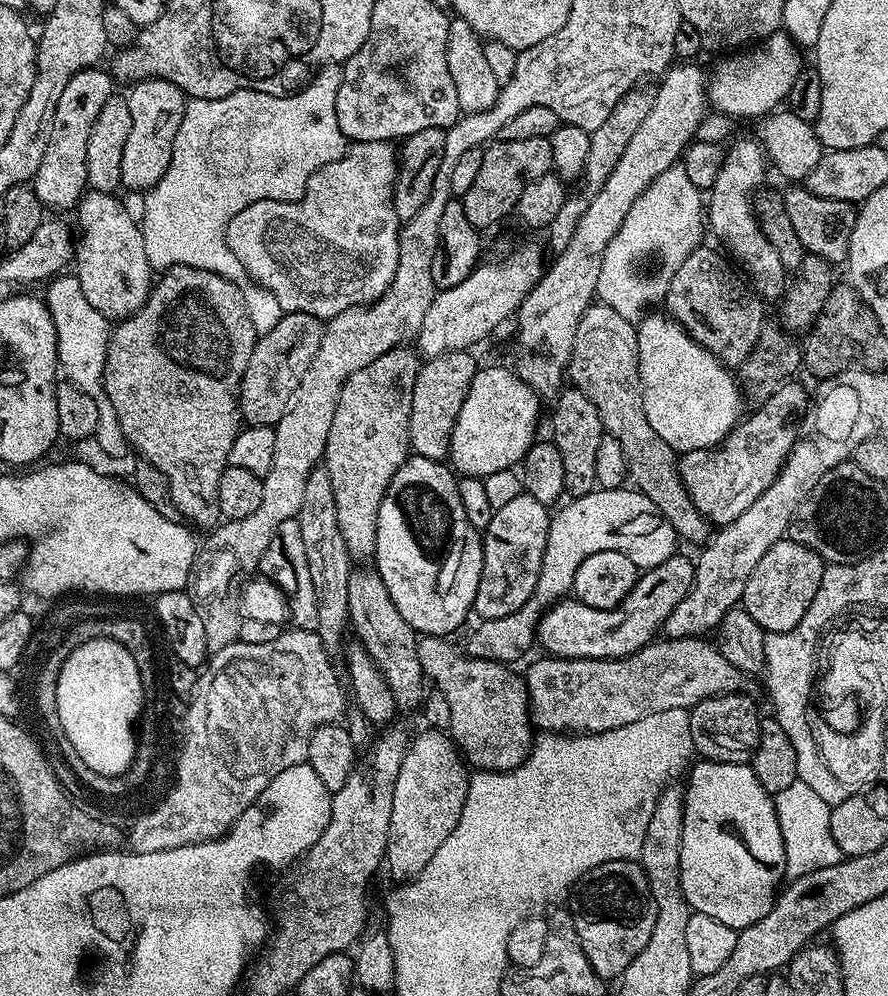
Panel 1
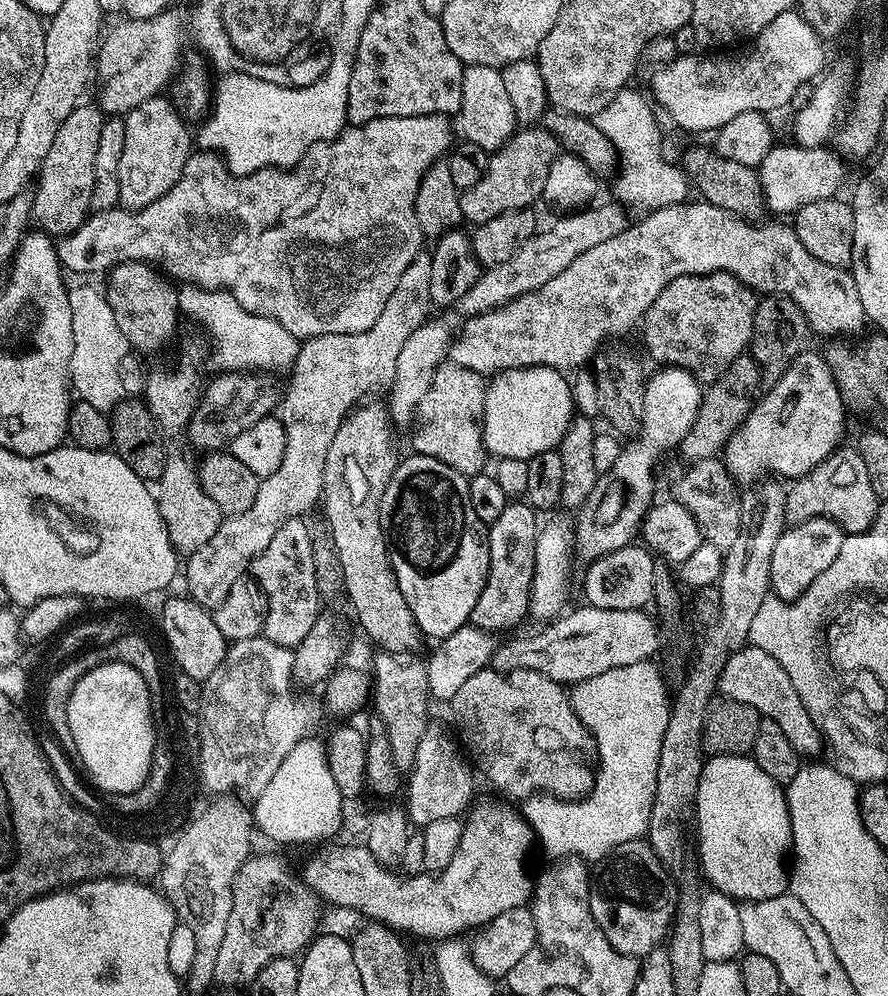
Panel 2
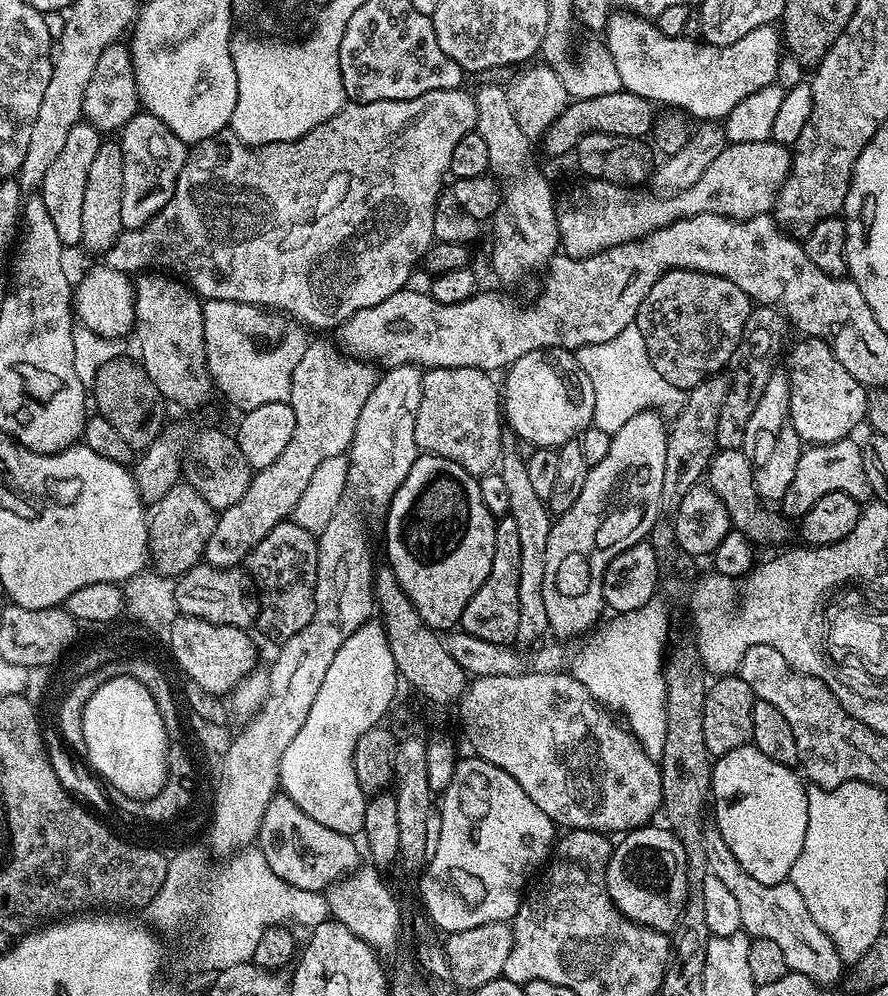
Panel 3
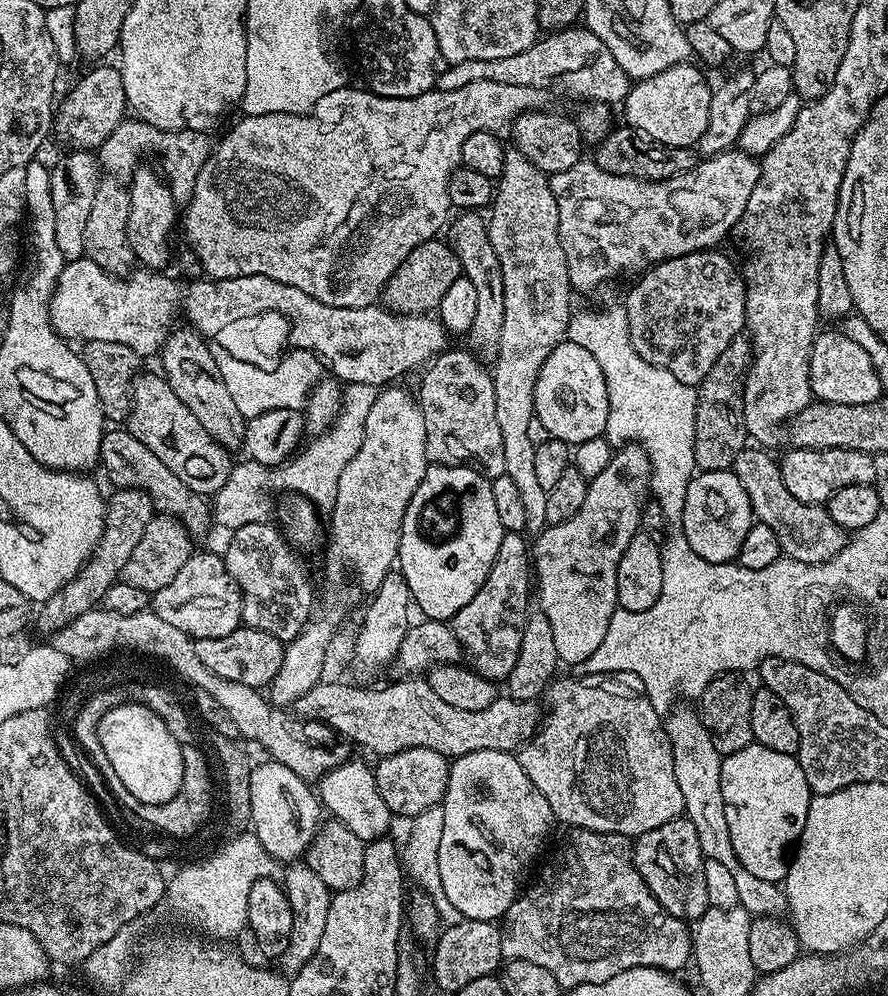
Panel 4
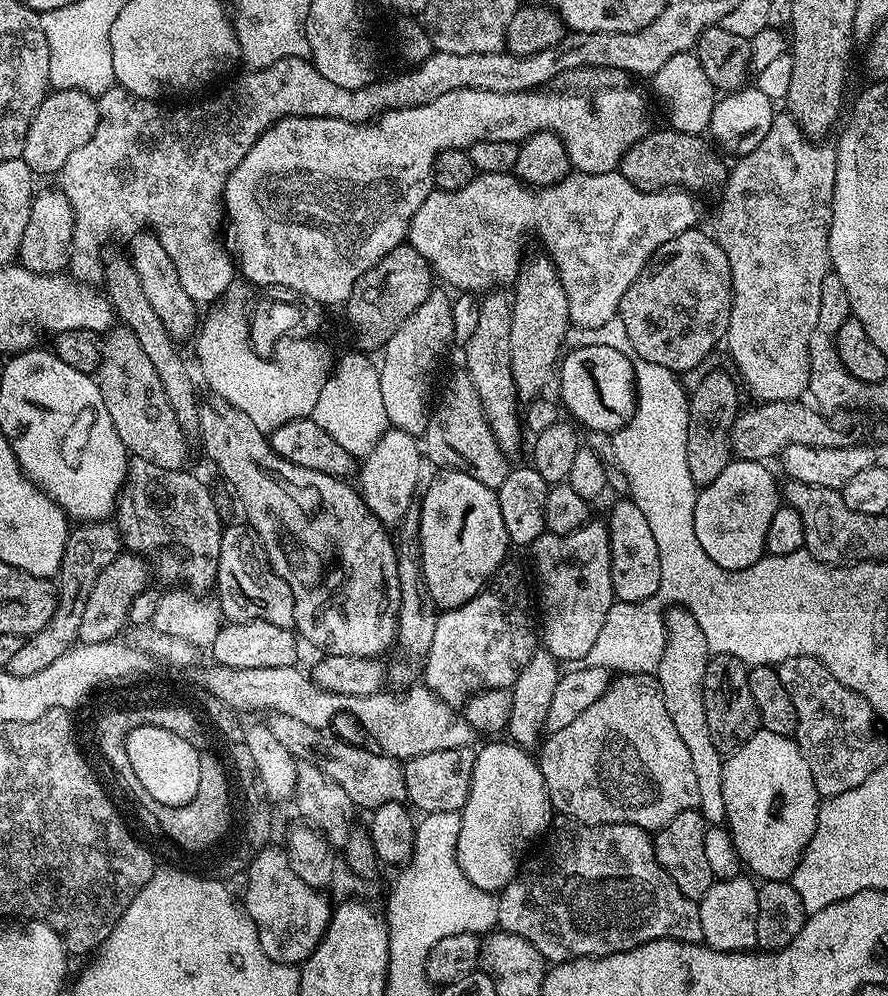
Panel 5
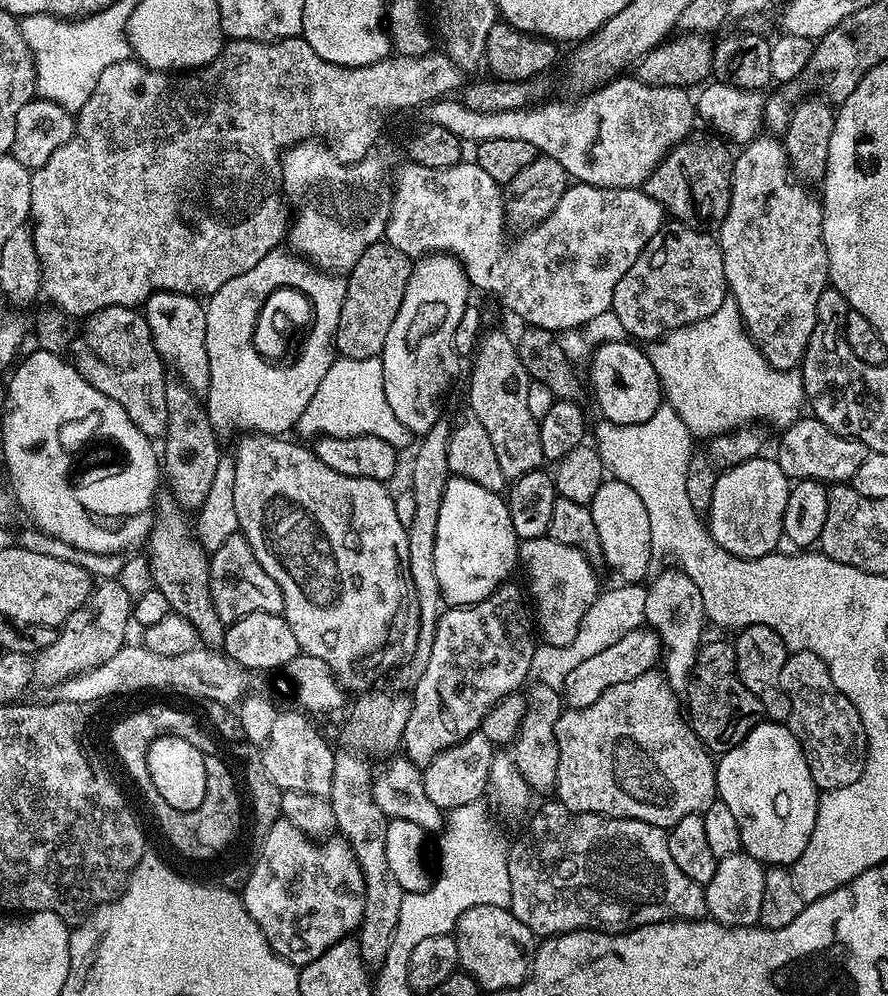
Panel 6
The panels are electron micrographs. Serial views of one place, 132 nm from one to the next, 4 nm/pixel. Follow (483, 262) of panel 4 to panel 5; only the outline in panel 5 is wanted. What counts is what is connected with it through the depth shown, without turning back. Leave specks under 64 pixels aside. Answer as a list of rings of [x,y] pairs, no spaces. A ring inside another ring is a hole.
[[[489,290],[483,293],[478,310],[478,327],[474,329],[474,334],[462,348],[465,364],[463,367],[474,382],[474,390],[478,390],[482,410],[486,414],[488,425],[498,446],[509,458],[515,457],[515,452],[519,450],[524,436],[526,437],[525,429],[522,427],[522,404],[516,399],[516,387],[510,362],[511,321],[511,295],[504,290]]]

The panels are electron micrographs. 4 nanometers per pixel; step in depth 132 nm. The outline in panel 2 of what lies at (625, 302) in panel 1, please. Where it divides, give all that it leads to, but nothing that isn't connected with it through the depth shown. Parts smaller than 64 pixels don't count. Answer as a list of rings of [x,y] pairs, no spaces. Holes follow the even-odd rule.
[[[649,102],[642,106],[639,115],[631,117],[609,117],[604,113],[596,113],[593,120],[598,130],[609,138],[616,148],[619,166],[615,173],[614,192],[619,203],[626,203],[640,210],[664,208],[666,205],[685,203],[688,192],[692,190],[691,179],[680,167],[674,168],[664,154],[662,132],[654,116],[653,105]]]

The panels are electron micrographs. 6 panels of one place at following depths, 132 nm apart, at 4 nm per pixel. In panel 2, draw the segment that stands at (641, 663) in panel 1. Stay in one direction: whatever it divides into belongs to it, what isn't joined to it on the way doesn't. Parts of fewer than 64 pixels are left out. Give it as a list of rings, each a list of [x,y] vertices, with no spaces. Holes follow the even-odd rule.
[[[753,646],[739,648],[732,657],[724,663],[720,672],[720,685],[718,692],[725,700],[734,702],[746,702],[761,718],[778,722],[778,727],[786,734],[790,746],[800,753],[801,757],[812,758],[822,744],[822,733],[812,720],[811,714],[798,698],[794,690],[794,683],[789,674],[782,668],[776,658],[770,658],[770,654],[764,649]]]

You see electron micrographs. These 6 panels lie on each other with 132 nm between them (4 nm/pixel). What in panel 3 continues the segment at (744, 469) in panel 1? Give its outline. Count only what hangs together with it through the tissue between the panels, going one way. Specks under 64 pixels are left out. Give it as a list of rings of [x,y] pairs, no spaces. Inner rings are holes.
[[[800,338],[792,348],[786,365],[788,385],[790,386],[790,422],[798,438],[808,446],[833,444],[847,440],[859,424],[865,423],[868,414],[869,389],[859,384],[834,358],[830,346],[821,340]]]

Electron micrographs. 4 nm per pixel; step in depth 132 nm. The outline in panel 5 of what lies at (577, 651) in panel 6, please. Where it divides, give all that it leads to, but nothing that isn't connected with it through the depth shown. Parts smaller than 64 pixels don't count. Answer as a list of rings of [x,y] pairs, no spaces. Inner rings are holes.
[[[613,606],[606,614],[606,622],[602,622],[602,630],[590,646],[590,654],[583,658],[585,665],[593,668],[607,668],[616,674],[642,672],[655,673],[658,662],[664,653],[666,629],[664,616],[652,612],[645,620],[632,620],[633,609],[628,606]]]

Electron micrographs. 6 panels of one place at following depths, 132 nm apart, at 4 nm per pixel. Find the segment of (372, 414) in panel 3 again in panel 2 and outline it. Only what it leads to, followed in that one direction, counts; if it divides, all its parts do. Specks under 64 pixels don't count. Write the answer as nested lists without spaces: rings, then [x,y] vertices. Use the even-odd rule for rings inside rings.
[[[444,314],[436,315],[425,320],[418,326],[418,330],[414,330],[414,334],[410,334],[410,338],[406,338],[406,342],[402,342],[402,351],[398,353],[396,377],[392,379],[387,389],[388,396],[386,395],[388,413],[392,415],[393,425],[411,425],[418,402],[422,402],[426,390],[430,390],[430,382],[434,378],[437,366],[445,363],[449,355],[450,345],[454,339],[454,327],[452,328],[451,322]]]

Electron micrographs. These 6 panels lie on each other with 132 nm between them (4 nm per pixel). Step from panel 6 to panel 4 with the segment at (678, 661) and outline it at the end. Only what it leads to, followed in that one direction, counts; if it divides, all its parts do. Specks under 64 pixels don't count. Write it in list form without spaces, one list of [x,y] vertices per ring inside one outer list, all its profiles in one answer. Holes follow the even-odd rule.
[[[677,706],[667,713],[664,729],[668,741],[672,744],[674,754],[674,774],[678,774],[678,786],[684,799],[683,815],[694,822],[694,830],[698,830],[698,842],[702,846],[705,857],[709,860],[720,860],[738,889],[739,907],[744,908],[752,917],[780,914],[788,907],[784,897],[784,889],[780,884],[771,884],[762,878],[754,878],[742,862],[734,854],[730,846],[730,830],[726,826],[726,810],[722,798],[722,778],[720,777],[720,751],[714,746],[706,726],[702,722],[699,711],[695,707]]]

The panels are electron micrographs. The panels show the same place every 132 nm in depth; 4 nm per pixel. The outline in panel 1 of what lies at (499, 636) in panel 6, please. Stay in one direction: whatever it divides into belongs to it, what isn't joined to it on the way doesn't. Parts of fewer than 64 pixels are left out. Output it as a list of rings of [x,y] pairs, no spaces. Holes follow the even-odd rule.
[[[527,494],[512,496],[497,507],[490,518],[490,526],[483,529],[484,561],[478,594],[472,607],[481,621],[514,614],[532,598],[546,551],[550,519],[549,505]]]

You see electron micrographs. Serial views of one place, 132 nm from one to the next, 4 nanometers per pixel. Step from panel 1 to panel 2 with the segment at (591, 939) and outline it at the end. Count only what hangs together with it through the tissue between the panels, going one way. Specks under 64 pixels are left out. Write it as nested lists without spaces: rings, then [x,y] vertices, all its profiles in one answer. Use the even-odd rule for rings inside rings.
[[[644,838],[622,842],[622,846],[595,865],[588,885],[590,914],[594,914],[594,922],[616,952],[643,958],[669,933],[676,910],[677,887],[668,872]]]

